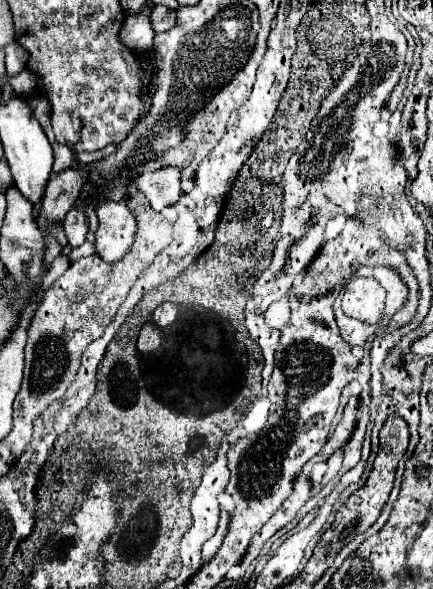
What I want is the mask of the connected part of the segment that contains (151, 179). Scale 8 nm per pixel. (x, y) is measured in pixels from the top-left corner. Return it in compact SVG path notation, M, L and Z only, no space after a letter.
M160 168L160 170L152 170L152 172L144 172L138 180L136 186L144 192L144 196L148 198L150 206L154 210L162 210L170 204L174 204L180 194L180 168Z

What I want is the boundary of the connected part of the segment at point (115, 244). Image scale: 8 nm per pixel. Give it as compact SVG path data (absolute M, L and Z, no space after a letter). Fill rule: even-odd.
M124 200L102 202L96 212L100 218L100 226L96 230L96 254L108 264L118 262L130 252L136 240L136 218Z

